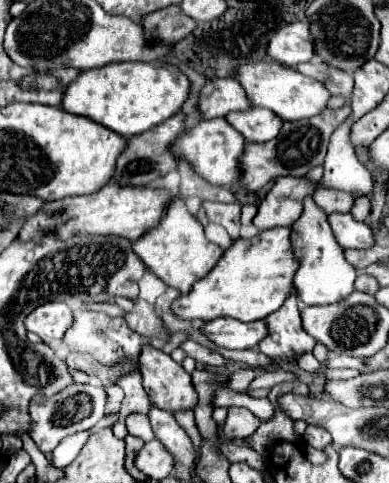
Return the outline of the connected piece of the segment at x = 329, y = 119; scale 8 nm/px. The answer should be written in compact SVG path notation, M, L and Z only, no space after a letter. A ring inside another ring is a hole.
M342 106L338 110L326 110L318 116L312 116L310 120L284 122L278 136L272 138L270 142L246 144L244 154L242 154L240 186L248 192L256 192L256 190L264 188L276 176L306 176L314 166L324 162L330 134L336 130L336 126L342 120L348 118L348 114L350 114L350 106Z

